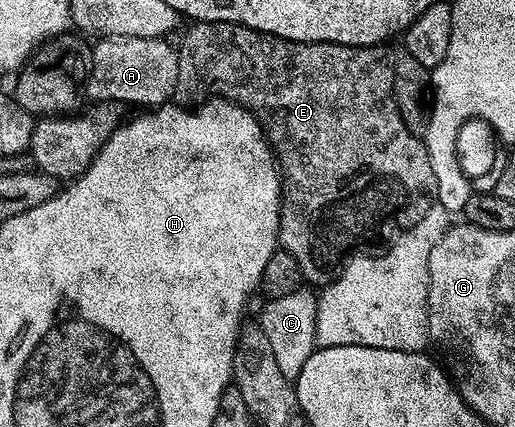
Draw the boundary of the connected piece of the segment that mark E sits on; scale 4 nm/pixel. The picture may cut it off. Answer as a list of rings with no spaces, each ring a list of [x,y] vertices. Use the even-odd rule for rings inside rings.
[[[192,22],[189,30],[183,31],[184,39],[181,40],[176,55],[178,56],[178,84],[174,95],[175,101],[180,104],[199,104],[205,101],[206,96],[215,96],[217,98],[226,98],[229,102],[236,102],[238,105],[249,110],[253,117],[256,118],[258,124],[264,130],[264,137],[268,140],[268,145],[272,147],[272,153],[276,155],[276,164],[280,171],[280,233],[278,235],[279,245],[290,256],[294,256],[294,260],[298,260],[298,268],[300,269],[301,279],[309,287],[323,288],[328,286],[335,278],[339,278],[341,269],[346,260],[351,260],[357,256],[375,256],[385,249],[389,244],[395,242],[396,237],[404,234],[410,228],[414,228],[414,224],[418,224],[422,220],[422,216],[426,216],[426,212],[430,212],[430,208],[436,202],[436,181],[434,180],[434,168],[430,168],[430,156],[428,155],[428,147],[424,145],[424,139],[419,134],[412,134],[406,128],[406,124],[402,120],[402,116],[396,110],[396,89],[394,88],[394,80],[396,77],[392,74],[392,63],[389,55],[383,54],[383,49],[375,46],[347,46],[346,44],[330,44],[329,42],[291,42],[285,38],[275,38],[269,34],[263,34],[257,30],[252,30],[248,26],[243,26],[237,22]]]

